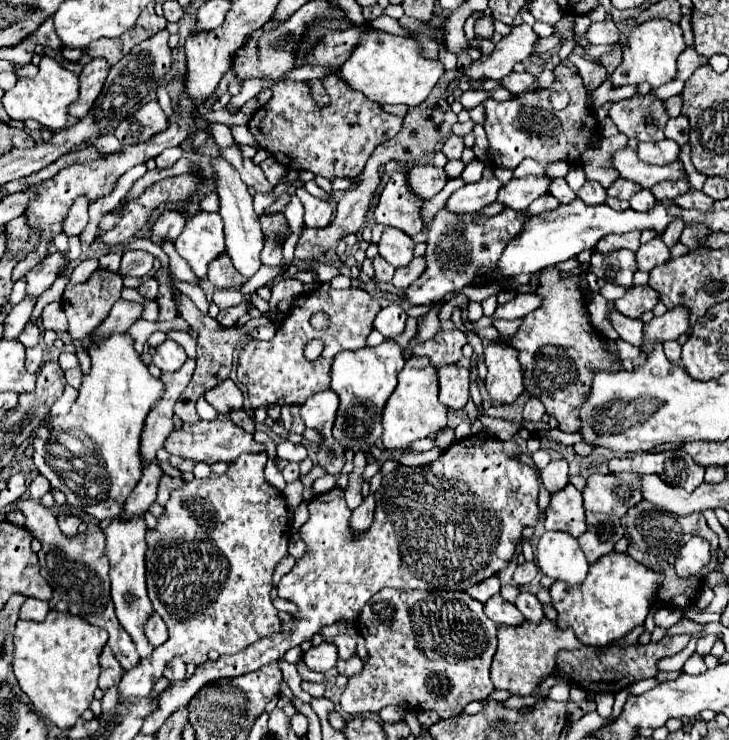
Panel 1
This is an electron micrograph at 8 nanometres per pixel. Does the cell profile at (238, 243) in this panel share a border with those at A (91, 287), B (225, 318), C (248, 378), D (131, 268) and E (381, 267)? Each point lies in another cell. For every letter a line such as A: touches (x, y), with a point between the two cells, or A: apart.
A: apart
B: apart
C: apart
D: apart
E: apart

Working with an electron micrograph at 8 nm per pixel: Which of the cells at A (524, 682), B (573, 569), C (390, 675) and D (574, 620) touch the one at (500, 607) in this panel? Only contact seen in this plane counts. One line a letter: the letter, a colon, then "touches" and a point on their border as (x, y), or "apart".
A: touches (512, 625)
B: apart
C: touches (488, 616)
D: apart

